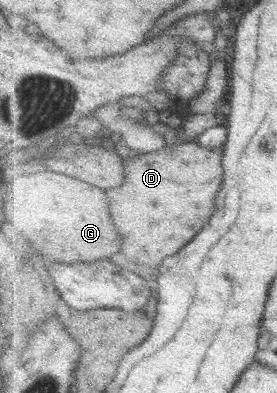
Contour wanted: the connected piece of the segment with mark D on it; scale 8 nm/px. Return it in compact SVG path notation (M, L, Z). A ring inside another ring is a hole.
M186 141L126 162L128 184L108 190L110 198L114 200L114 220L118 220L114 224L126 238L122 252L112 256L118 266L154 280L158 278L164 260L178 254L198 236L214 214L216 196L220 194L226 178L226 170L222 166L224 150L226 146L209 149L199 142Z

